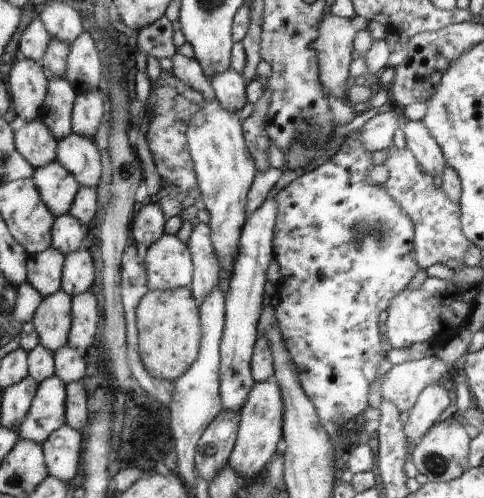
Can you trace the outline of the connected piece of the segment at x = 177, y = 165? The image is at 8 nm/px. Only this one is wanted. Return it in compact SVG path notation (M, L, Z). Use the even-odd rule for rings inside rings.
M162 71L158 82L151 83L151 95L146 106L146 112L152 111L147 141L156 169L164 180L160 192L151 196L151 202L162 210L164 217L168 220L178 217L182 210L194 205L197 199L201 198L192 154L189 152L188 129L190 120L204 107L206 101L200 92L179 80L171 72Z

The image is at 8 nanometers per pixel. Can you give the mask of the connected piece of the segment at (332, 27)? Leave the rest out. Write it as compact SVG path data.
M332 13L326 15L320 27L320 38L316 41L318 50L318 61L321 62L321 80L326 86L329 94L342 102L347 102L349 87L347 86L350 74L350 65L353 61L353 41L360 30L368 29L370 21L364 17L355 15L353 18L345 19L334 16Z

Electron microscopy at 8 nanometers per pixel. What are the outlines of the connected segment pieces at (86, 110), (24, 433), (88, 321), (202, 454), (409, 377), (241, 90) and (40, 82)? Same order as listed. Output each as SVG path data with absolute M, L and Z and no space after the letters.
M98 92L79 93L73 111L74 133L92 139L102 121L102 116L104 104Z
M57 375L39 382L30 411L20 428L20 439L44 443L60 426L64 426L64 381Z
M85 291L72 297L72 318L72 331L67 344L84 352L94 342L100 322L100 310L94 294Z
M222 410L202 434L196 450L195 469L206 482L214 481L217 473L229 460L237 438L240 411L230 413Z
M434 357L422 358L394 366L380 380L382 399L390 400L401 413L408 413L418 401L424 388L442 381L455 370Z
M232 66L225 72L207 78L213 87L215 98L222 107L237 113L247 103L246 84L240 73L236 73Z
M22 58L10 70L8 87L12 92L14 110L25 121L40 118L48 95L48 72L40 62Z

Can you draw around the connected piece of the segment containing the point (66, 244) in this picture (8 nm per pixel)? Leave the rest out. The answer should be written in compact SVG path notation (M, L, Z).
M68 212L56 218L53 225L53 245L62 255L74 253L84 247L84 234L82 234L83 225L78 218Z

